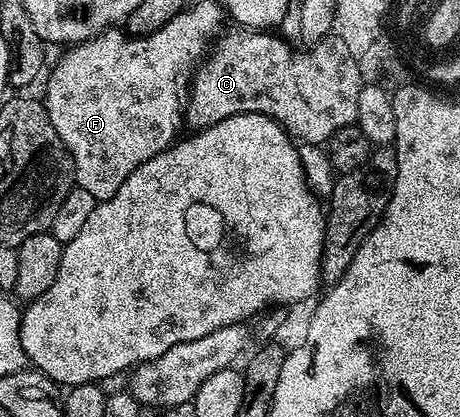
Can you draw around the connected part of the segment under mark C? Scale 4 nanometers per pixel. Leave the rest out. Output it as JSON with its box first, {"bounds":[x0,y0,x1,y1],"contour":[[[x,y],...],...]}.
{"bounds":[184,29,364,145],"contour":[[[233,29],[227,30],[213,44],[212,50],[198,64],[193,80],[188,88],[188,98],[184,104],[184,119],[187,124],[191,123],[191,128],[201,129],[203,127],[211,127],[220,121],[224,121],[228,117],[236,117],[237,115],[267,115],[269,119],[275,119],[281,127],[284,128],[287,135],[291,139],[302,145],[322,145],[330,139],[334,131],[344,129],[345,126],[356,124],[356,100],[360,97],[360,89],[364,82],[362,71],[358,68],[359,60],[354,58],[352,53],[348,51],[348,46],[344,45],[344,41],[337,37],[327,37],[313,44],[306,51],[293,51],[288,44],[282,39],[277,39],[274,33],[266,29]]]}

